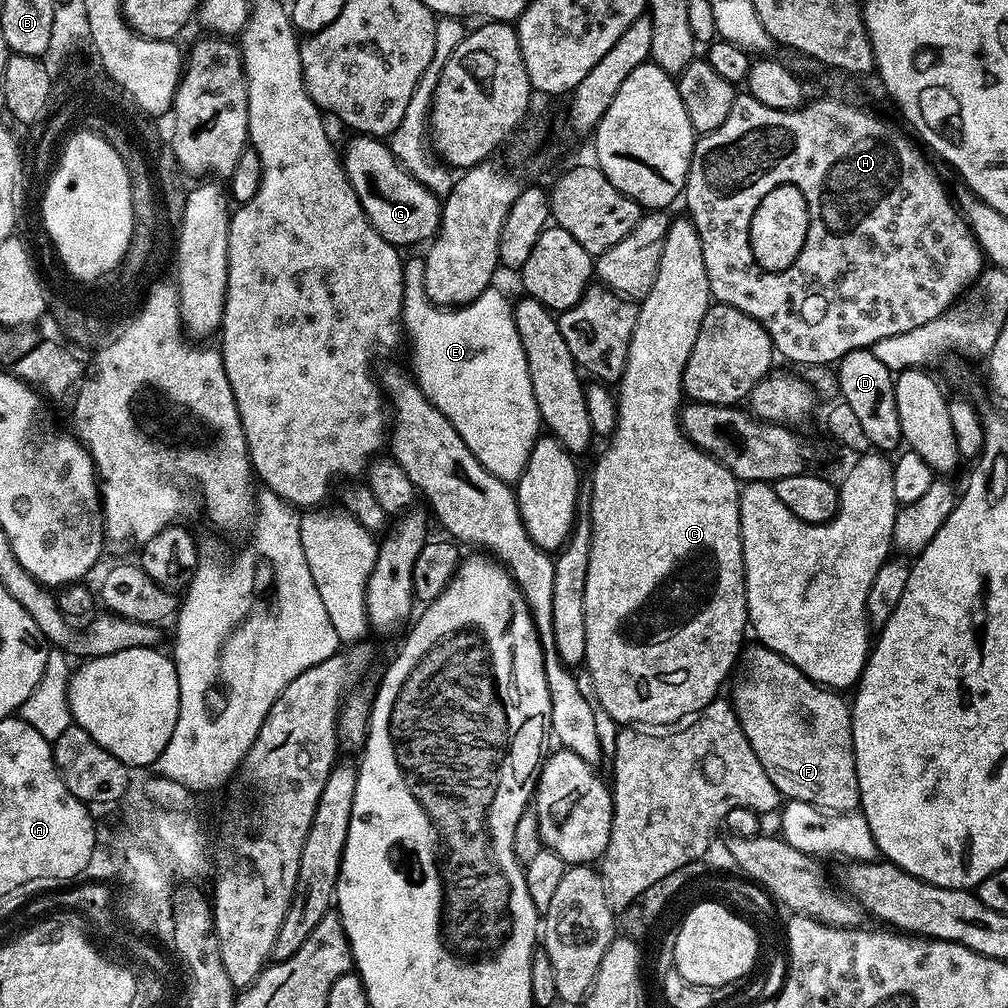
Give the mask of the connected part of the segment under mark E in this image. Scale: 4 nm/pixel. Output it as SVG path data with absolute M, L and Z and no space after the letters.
M419 255L407 257L406 283L402 294L403 327L406 340L412 343L412 368L414 379L426 398L453 424L474 458L490 474L500 480L519 480L528 465L530 450L542 432L540 407L534 402L534 390L530 386L530 374L526 366L526 354L518 338L518 330L512 317L513 305L496 289L488 287L476 300L463 306L433 304L424 289L424 262Z

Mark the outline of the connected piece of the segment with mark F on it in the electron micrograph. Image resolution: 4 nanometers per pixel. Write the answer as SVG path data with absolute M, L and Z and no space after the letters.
M759 642L749 643L742 652L742 668L744 664L744 673L740 676L740 681L736 684L736 696L734 695L734 707L736 716L740 719L740 725L744 731L744 736L750 742L754 754L758 754L758 762L766 770L766 774L774 782L774 786L780 791L781 797L788 800L797 800L812 804L815 808L822 808L825 812L833 814L847 814L855 812L860 806L860 791L858 790L858 774L856 773L856 751L852 745L852 714L849 701L843 700L839 691L815 684L810 677L802 674L786 658L782 658L777 652L771 652L769 648L764 647Z

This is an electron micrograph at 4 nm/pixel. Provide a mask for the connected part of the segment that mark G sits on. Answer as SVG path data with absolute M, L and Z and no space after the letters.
M359 134L351 138L348 149L342 152L344 170L378 234L397 246L431 241L440 230L442 204L438 197L396 161L391 147L383 139Z

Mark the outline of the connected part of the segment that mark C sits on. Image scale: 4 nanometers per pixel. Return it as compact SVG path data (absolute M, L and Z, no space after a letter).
M687 218L681 220L673 219L668 225L668 237L664 243L664 253L660 259L660 269L656 271L654 278L654 286L650 286L650 294L646 294L639 301L638 307L640 313L636 319L634 326L634 334L630 338L630 346L628 347L628 357L626 358L626 366L624 373L621 374L618 381L618 395L616 396L616 428L612 431L610 439L607 441L608 449L601 454L596 460L596 469L592 472L592 509L590 515L592 518L592 545L588 553L590 554L590 566L586 570L586 586L584 587L584 597L586 598L586 654L584 655L584 664L588 668L588 676L592 679L592 692L595 703L598 705L599 711L604 712L612 720L617 720L620 726L648 726L644 724L672 724L668 726L676 726L681 722L687 721L689 718L695 717L704 711L704 707L712 703L721 695L720 687L724 684L724 679L728 676L728 671L732 667L737 667L738 657L742 652L744 640L744 628L749 627L748 623L748 593L744 591L744 555L742 554L742 542L740 541L740 489L741 481L736 479L736 475L732 473L725 464L721 464L715 456L703 452L701 448L690 443L688 437L685 436L683 428L680 426L679 411L682 407L682 389L684 386L684 371L686 370L686 362L690 358L690 350L694 350L694 342L698 338L698 330L702 326L702 318L706 314L706 310L710 307L710 293L708 291L708 279L706 278L706 262L702 258L703 243L698 238L696 227L692 225L692 221Z

